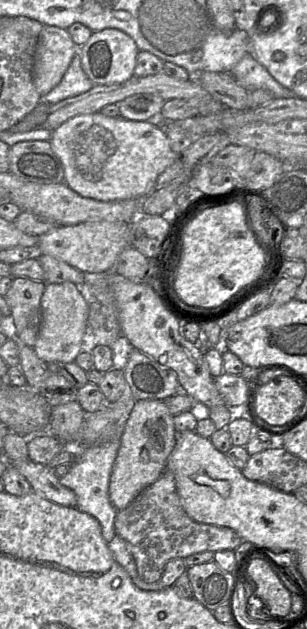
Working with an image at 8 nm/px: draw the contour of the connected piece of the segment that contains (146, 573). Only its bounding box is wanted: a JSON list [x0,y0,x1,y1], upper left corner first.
[116,469,243,583]

